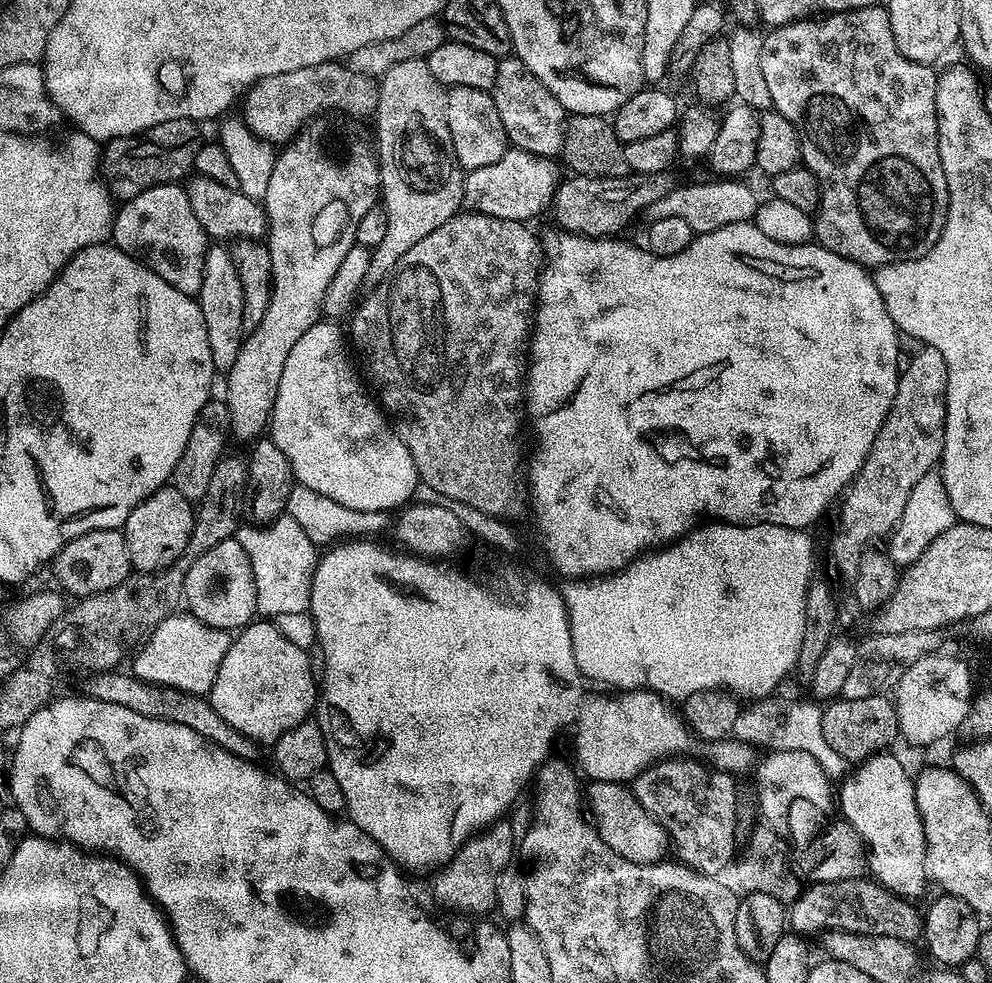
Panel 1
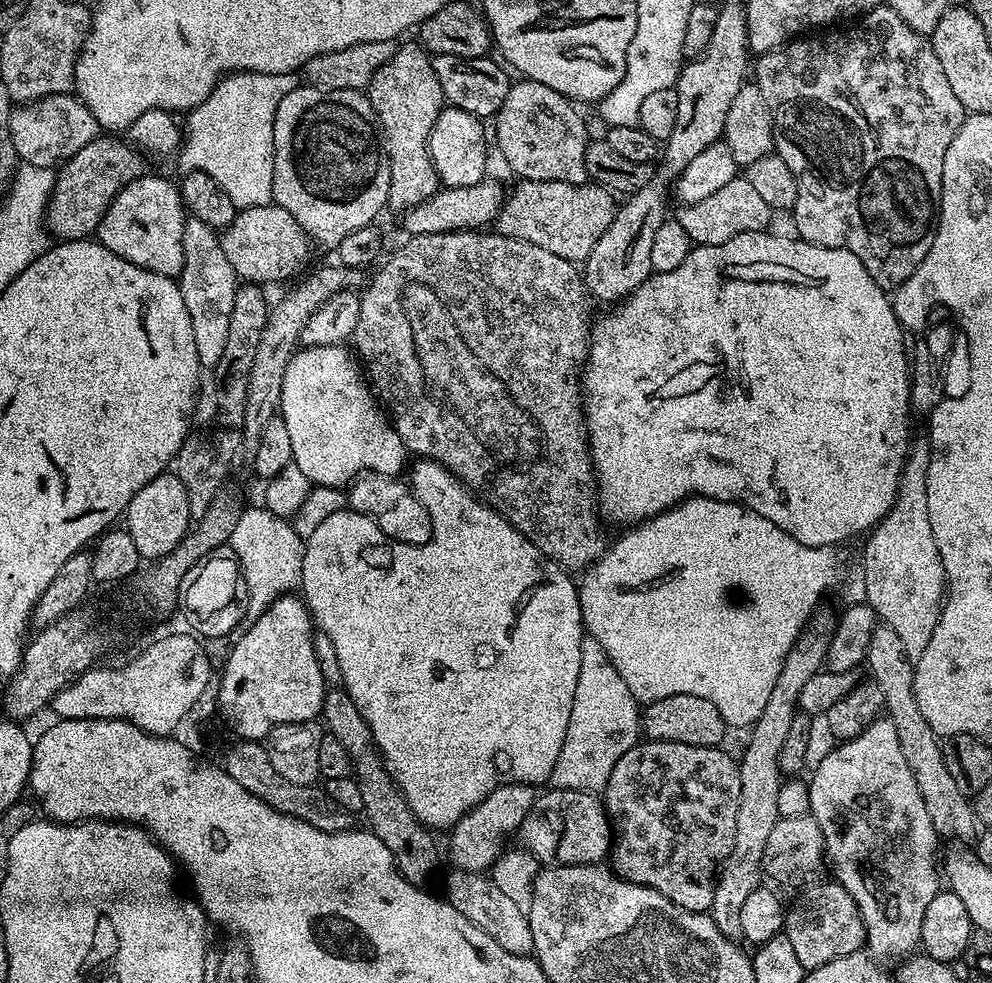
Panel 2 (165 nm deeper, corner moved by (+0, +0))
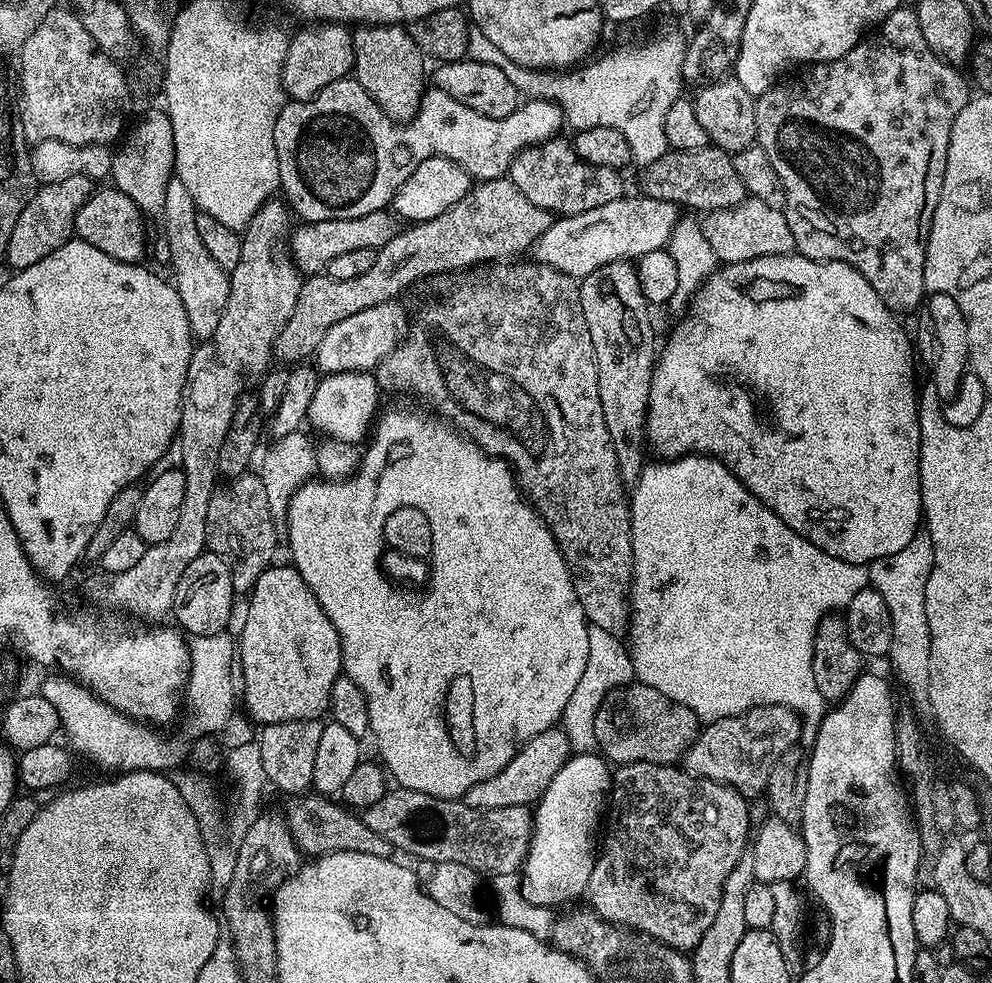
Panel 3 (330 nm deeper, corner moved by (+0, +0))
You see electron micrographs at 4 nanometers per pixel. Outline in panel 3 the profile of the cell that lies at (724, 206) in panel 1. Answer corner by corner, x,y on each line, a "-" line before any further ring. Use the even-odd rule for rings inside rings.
745,198
733,208
707,213
703,217
702,227
706,242
710,242
710,248
714,250
721,265
750,262
754,258
767,256
786,256
796,252
794,234
790,230
787,215
781,209
766,206
766,202
751,198

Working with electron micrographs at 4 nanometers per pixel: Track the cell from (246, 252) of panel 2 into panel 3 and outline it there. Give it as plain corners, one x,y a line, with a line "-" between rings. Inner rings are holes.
381,210
362,214
362,218
314,220
301,223
299,226
301,228
296,226
291,229
292,260
301,273
315,274
327,270
330,262
334,262
334,258
339,258
341,254
347,254
354,250
377,250
386,246
397,234
398,220
391,211

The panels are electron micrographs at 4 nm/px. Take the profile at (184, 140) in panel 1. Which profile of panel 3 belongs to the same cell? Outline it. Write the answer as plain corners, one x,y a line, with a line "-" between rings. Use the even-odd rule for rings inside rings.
71,176
62,178
62,182
40,184
32,193
26,210
18,214
18,222
14,222
14,230
10,230
6,259
12,270
34,266
34,262
46,258
46,254
58,250
58,246
73,239
78,210
88,201
93,191
94,181
89,176

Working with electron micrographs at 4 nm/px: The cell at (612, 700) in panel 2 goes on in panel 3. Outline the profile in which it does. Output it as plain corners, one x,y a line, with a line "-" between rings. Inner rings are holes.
589,625
587,630
589,653
586,654
585,672
577,687
567,698
560,726
567,734
568,741
575,753
591,752
596,748
594,720
607,693
633,681
633,662
631,653
623,641
601,627

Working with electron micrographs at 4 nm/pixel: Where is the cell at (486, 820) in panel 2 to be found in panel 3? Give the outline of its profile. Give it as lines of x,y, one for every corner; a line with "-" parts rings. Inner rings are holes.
560,726
546,730
525,742
520,747
520,752
514,754
514,758
510,758
510,762
506,762
506,766
498,770
498,774
494,774
494,778
486,778
486,782
478,782
478,786
470,786
470,790
466,790
462,799
465,804
475,808
535,805
546,790
546,786
554,782
554,774
562,770
562,766
573,752
567,734

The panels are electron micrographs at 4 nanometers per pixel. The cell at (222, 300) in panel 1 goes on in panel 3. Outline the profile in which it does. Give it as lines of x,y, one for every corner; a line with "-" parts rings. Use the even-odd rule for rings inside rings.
173,178
166,187
166,200
162,213
164,220
164,240
168,250
167,259
172,262
172,276
178,294
182,298
182,306
186,306
186,318
190,322
190,330
197,341
203,342
211,338
214,330
218,330
218,322
222,322
222,314
226,314
226,302
230,298
229,273
225,272
210,253
198,234
198,209
190,190
186,190
186,182

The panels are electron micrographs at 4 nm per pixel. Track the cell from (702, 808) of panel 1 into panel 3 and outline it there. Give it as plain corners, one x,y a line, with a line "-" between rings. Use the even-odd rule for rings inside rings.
634,762
633,764
621,764
615,769
610,789
610,803
606,808
606,827
602,832
602,843
598,848
596,865
590,874
587,903
592,911
599,914
604,920
609,920
625,930
631,930
649,940
657,940
659,944
665,944
671,948
691,950
702,942
702,934
710,930
710,922
714,922
714,914
718,914
718,902
722,898
722,890
730,870
746,854
750,844
750,804
738,790
734,790
725,784
719,784
717,780
707,780
701,776
691,776
683,767
676,764
655,764
654,762

